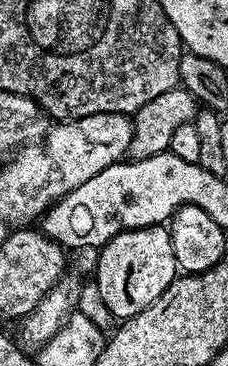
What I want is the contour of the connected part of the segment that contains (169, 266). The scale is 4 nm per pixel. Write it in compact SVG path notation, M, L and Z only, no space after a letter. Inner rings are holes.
M162 225L124 231L102 246L98 254L98 297L117 319L134 317L156 303L180 273L176 255L172 255L170 230Z

